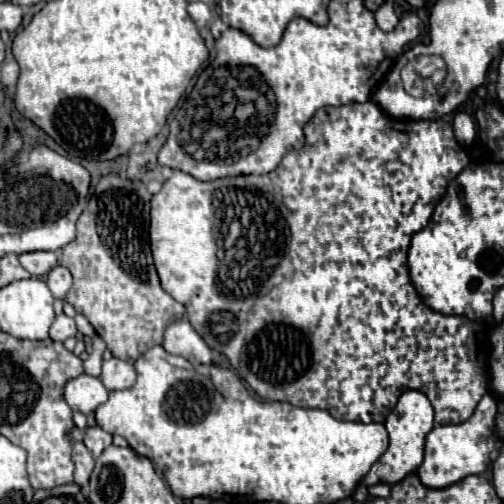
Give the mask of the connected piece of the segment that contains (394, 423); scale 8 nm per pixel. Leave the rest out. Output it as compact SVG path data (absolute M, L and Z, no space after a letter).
M404 391L398 399L398 405L392 409L392 413L386 417L386 431L390 435L390 447L388 451L374 463L374 467L364 477L366 485L376 483L388 483L394 485L402 481L408 473L414 473L422 459L424 459L424 439L434 427L434 409L428 401L428 397L420 391Z

